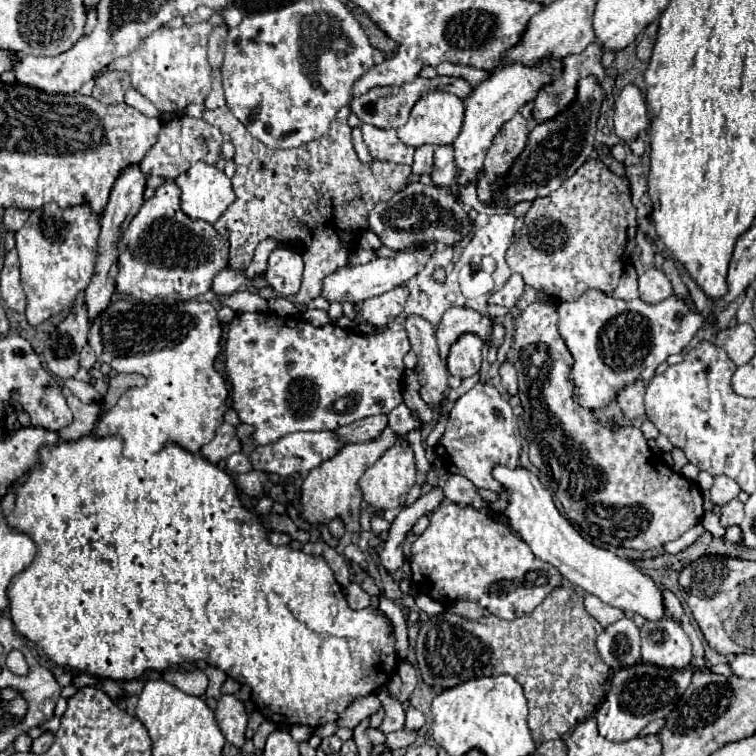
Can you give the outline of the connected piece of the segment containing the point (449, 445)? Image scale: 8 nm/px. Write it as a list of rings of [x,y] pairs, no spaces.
[[[478,382],[452,406],[446,432],[440,438],[436,452],[440,456],[444,456],[446,452],[452,464],[458,468],[456,472],[472,480],[478,488],[502,492],[502,484],[492,476],[492,468],[498,464],[510,468],[518,466],[522,436],[520,430],[516,428],[518,428],[518,418],[512,414],[510,404],[500,396],[500,392],[492,384]]]

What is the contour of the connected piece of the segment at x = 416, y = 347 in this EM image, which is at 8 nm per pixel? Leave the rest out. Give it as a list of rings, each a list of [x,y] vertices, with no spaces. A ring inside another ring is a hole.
[[[418,316],[406,318],[404,328],[408,332],[412,350],[418,354],[416,374],[422,386],[422,400],[430,408],[440,408],[440,400],[444,398],[444,390],[448,388],[448,368],[446,362],[442,362],[438,356],[436,332],[430,322]]]

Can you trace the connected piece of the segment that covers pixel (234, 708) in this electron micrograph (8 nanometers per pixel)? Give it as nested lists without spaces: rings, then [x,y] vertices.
[[[226,694],[218,700],[214,716],[216,716],[218,728],[224,734],[224,738],[228,742],[232,742],[234,746],[242,748],[242,744],[246,740],[244,732],[246,732],[246,724],[248,724],[248,714],[244,710],[244,704],[236,696]]]

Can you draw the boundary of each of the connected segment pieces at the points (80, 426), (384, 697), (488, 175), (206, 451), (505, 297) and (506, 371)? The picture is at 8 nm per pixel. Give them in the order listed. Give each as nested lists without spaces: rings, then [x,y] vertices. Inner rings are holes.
[[[76,396],[68,398],[68,406],[74,414],[74,422],[66,428],[62,428],[58,434],[62,440],[78,440],[86,434],[90,434],[100,418],[100,404],[82,404]]]
[[[380,688],[378,698],[382,700],[382,704],[386,704],[386,716],[384,716],[384,722],[382,722],[380,730],[384,734],[394,732],[394,730],[402,730],[404,722],[406,722],[406,710],[404,710],[404,706],[396,698],[392,698],[386,688]]]
[[[518,112],[512,120],[508,120],[502,130],[494,136],[492,146],[484,160],[484,176],[478,180],[478,198],[480,202],[488,202],[492,198],[492,180],[504,176],[518,154],[524,150],[528,140],[528,124]]]
[[[222,424],[216,430],[216,438],[202,448],[202,456],[206,460],[218,464],[220,460],[230,458],[230,454],[240,452],[240,448],[242,448],[242,444],[240,444],[240,440],[236,436],[236,428],[232,424]]]
[[[512,274],[508,282],[488,298],[488,304],[500,304],[512,308],[522,298],[522,294],[524,294],[524,280],[520,274]]]
[[[504,360],[502,366],[500,366],[500,380],[504,384],[504,388],[508,390],[510,396],[516,396],[518,392],[518,382],[516,382],[516,370],[512,366],[510,360]]]

